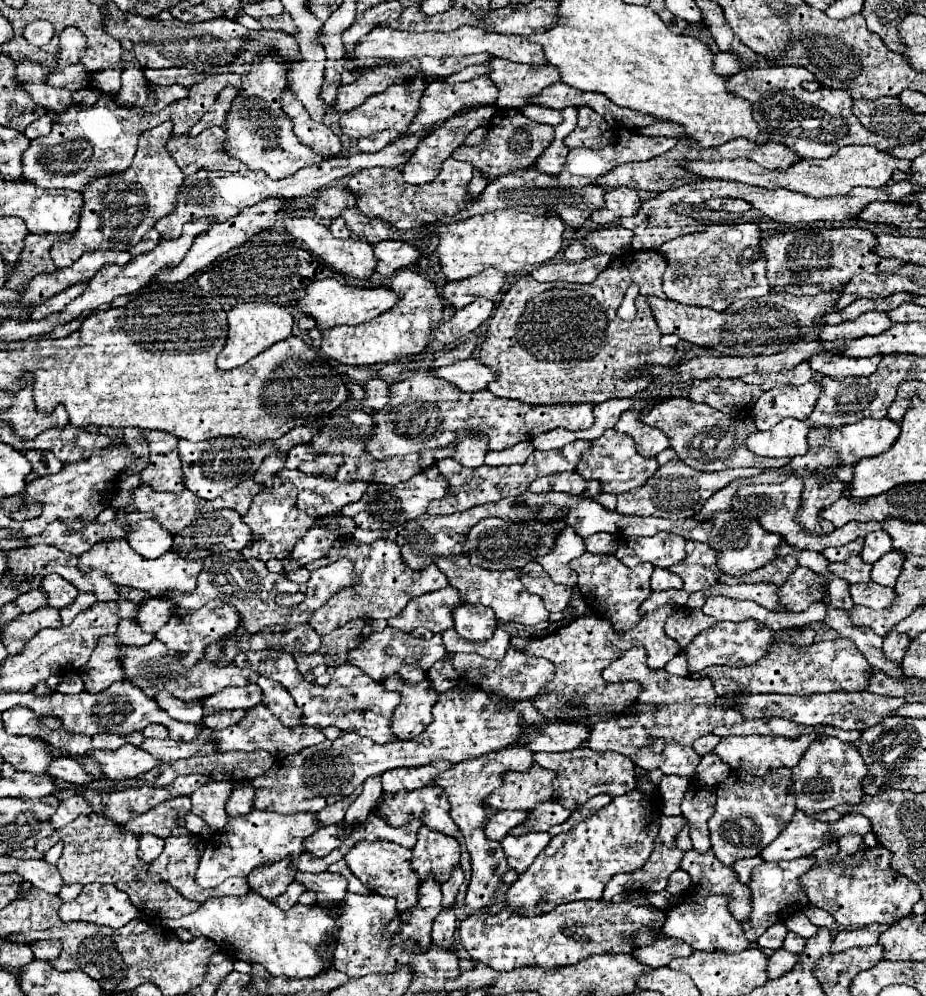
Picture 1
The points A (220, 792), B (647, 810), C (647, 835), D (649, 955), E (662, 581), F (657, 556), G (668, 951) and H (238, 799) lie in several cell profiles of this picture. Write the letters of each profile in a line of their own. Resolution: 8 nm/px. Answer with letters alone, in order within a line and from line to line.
A
B C
D G
E
F
H

